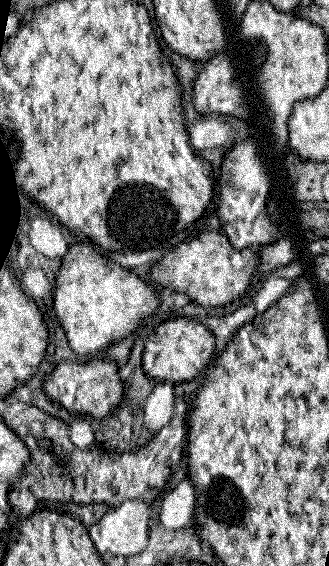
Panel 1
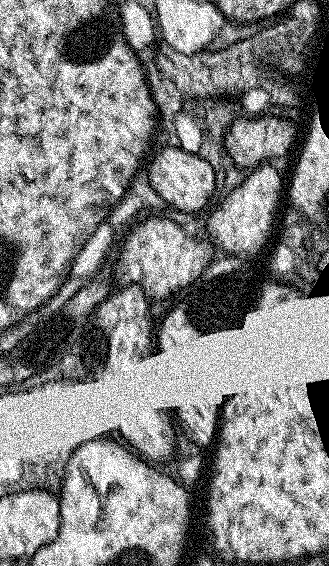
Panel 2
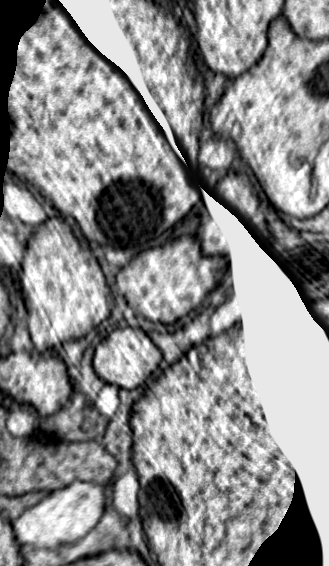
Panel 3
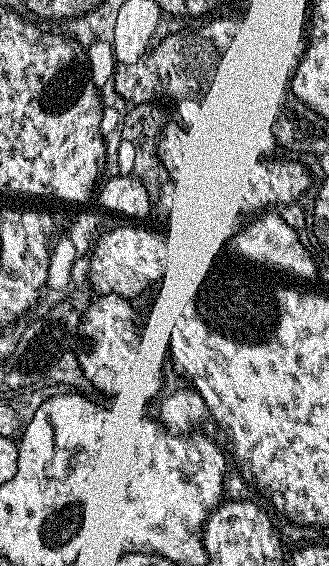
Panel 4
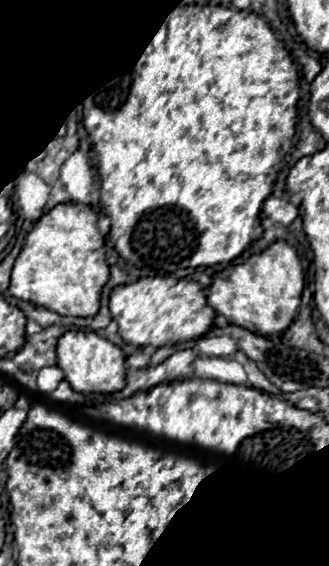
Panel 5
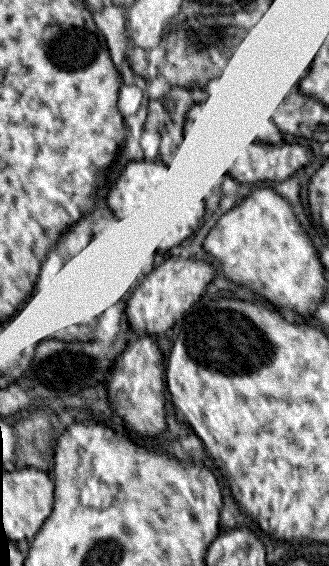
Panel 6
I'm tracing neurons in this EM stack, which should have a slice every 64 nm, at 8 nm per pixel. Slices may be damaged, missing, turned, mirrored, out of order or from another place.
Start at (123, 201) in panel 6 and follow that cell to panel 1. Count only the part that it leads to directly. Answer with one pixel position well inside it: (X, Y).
(176, 350)

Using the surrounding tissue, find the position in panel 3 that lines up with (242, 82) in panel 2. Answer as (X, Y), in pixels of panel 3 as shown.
(25, 451)

